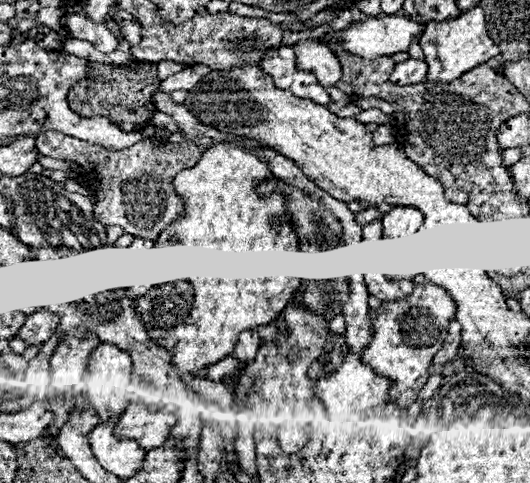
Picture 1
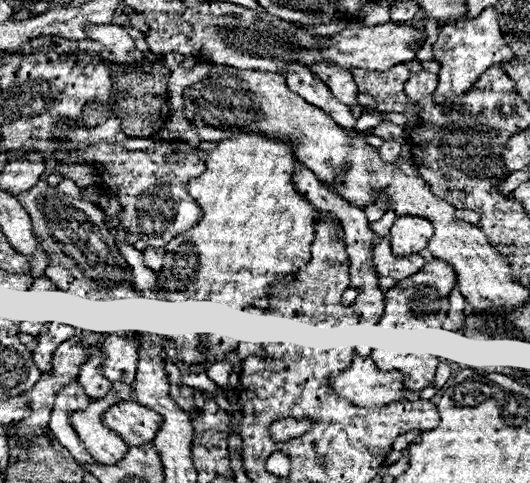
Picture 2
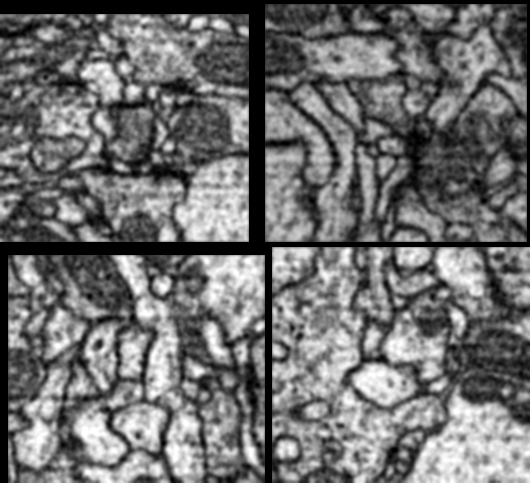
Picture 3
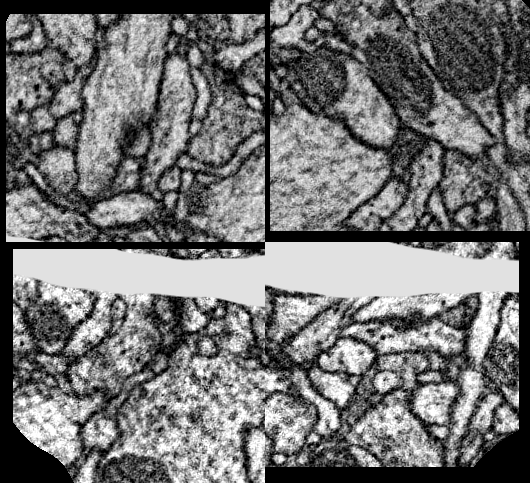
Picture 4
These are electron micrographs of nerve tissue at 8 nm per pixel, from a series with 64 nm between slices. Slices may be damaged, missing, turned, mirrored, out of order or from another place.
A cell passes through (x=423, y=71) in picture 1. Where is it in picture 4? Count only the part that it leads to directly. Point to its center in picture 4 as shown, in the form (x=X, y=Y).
(x=465, y=217)

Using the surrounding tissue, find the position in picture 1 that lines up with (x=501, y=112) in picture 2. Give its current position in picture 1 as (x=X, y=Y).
(x=490, y=100)

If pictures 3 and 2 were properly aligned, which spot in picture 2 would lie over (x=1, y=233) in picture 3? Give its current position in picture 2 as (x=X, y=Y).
(x=19, y=208)

